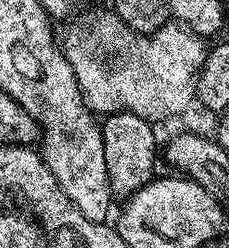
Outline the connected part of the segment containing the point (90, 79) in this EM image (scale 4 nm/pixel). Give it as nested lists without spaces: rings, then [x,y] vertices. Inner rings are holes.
[[[88,19],[72,24],[63,35],[60,35],[61,50],[72,65],[87,107],[98,113],[113,113],[125,109],[136,113],[136,117],[141,119],[157,121],[157,119],[170,119],[173,115],[180,114],[190,102],[192,104],[195,102],[198,70],[202,68],[208,50],[207,44],[202,44],[205,42],[199,36],[193,35],[177,22],[170,21],[159,31],[153,31],[142,38],[118,37],[114,41],[115,46],[108,43],[102,45],[98,43],[97,37]]]

